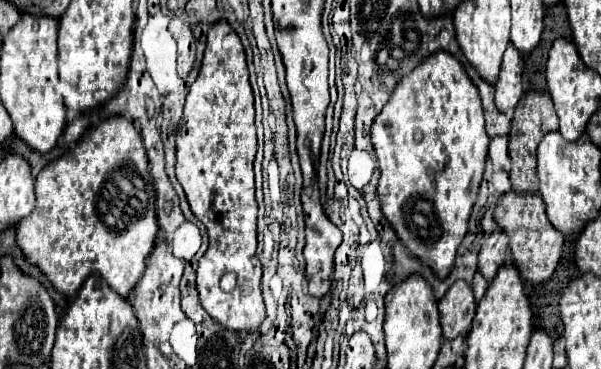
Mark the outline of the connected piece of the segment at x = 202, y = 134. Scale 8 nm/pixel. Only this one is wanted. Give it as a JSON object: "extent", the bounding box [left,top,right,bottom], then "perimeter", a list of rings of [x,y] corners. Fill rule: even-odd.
{"extent":[177,22,265,332],"perimeter":[[[219,22],[209,30],[203,66],[197,80],[191,84],[185,100],[183,122],[177,132],[177,180],[185,190],[191,212],[197,216],[197,220],[203,222],[209,234],[209,248],[201,256],[197,266],[197,288],[201,306],[215,322],[233,332],[257,332],[265,320],[265,304],[261,294],[261,262],[255,256],[259,206],[255,202],[253,176],[253,160],[257,152],[253,118],[253,92],[249,86],[249,72],[241,40],[227,22]],[[227,272],[233,272],[237,276],[237,286],[231,292],[225,292],[221,288],[221,278]]]}

